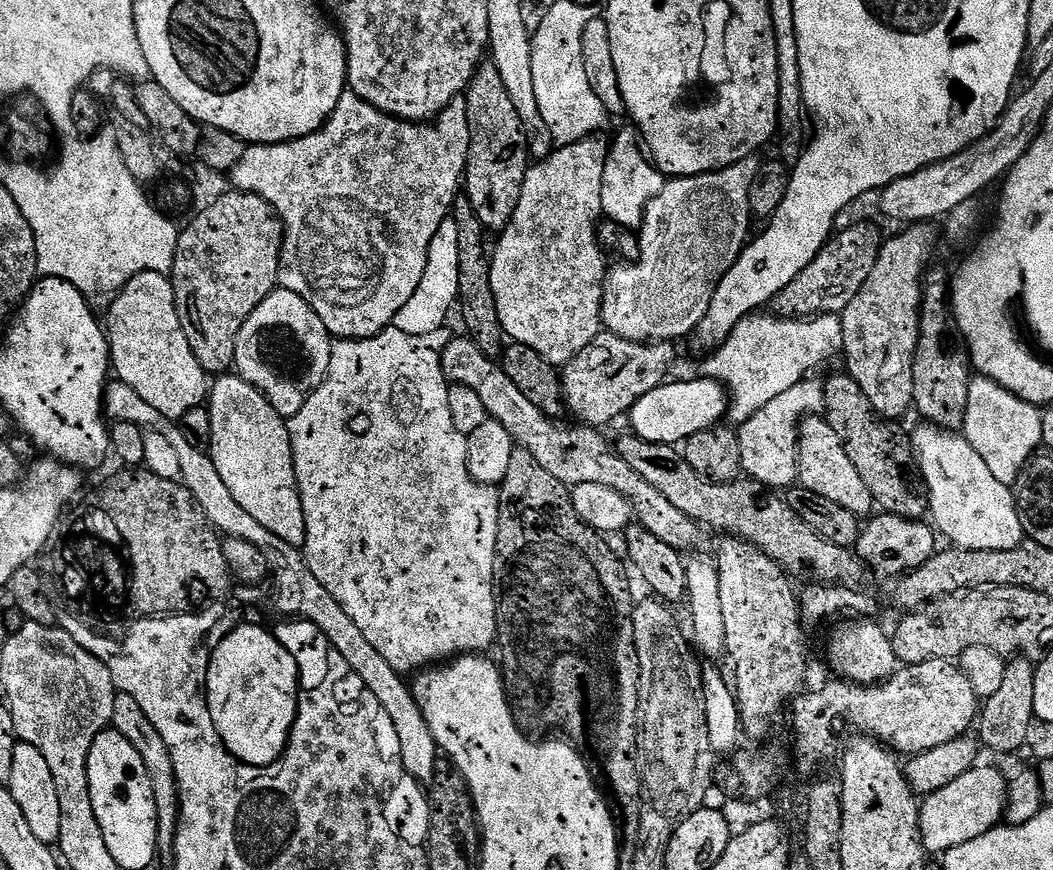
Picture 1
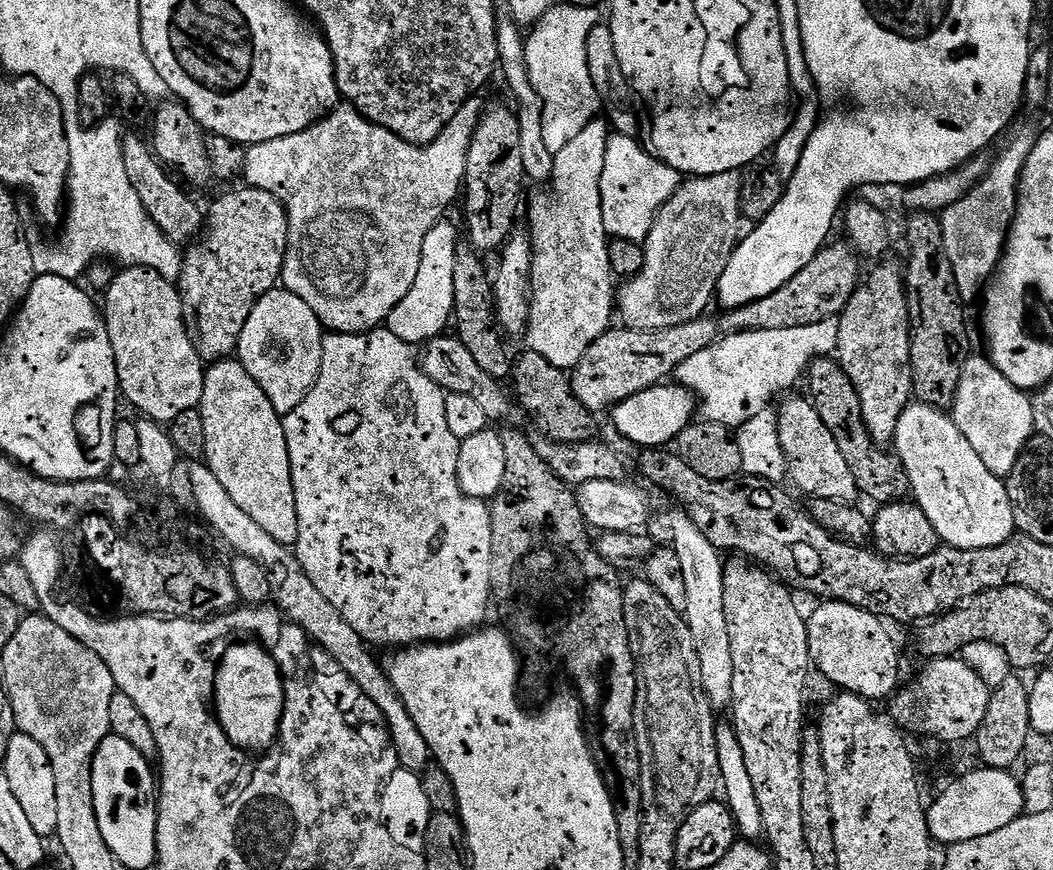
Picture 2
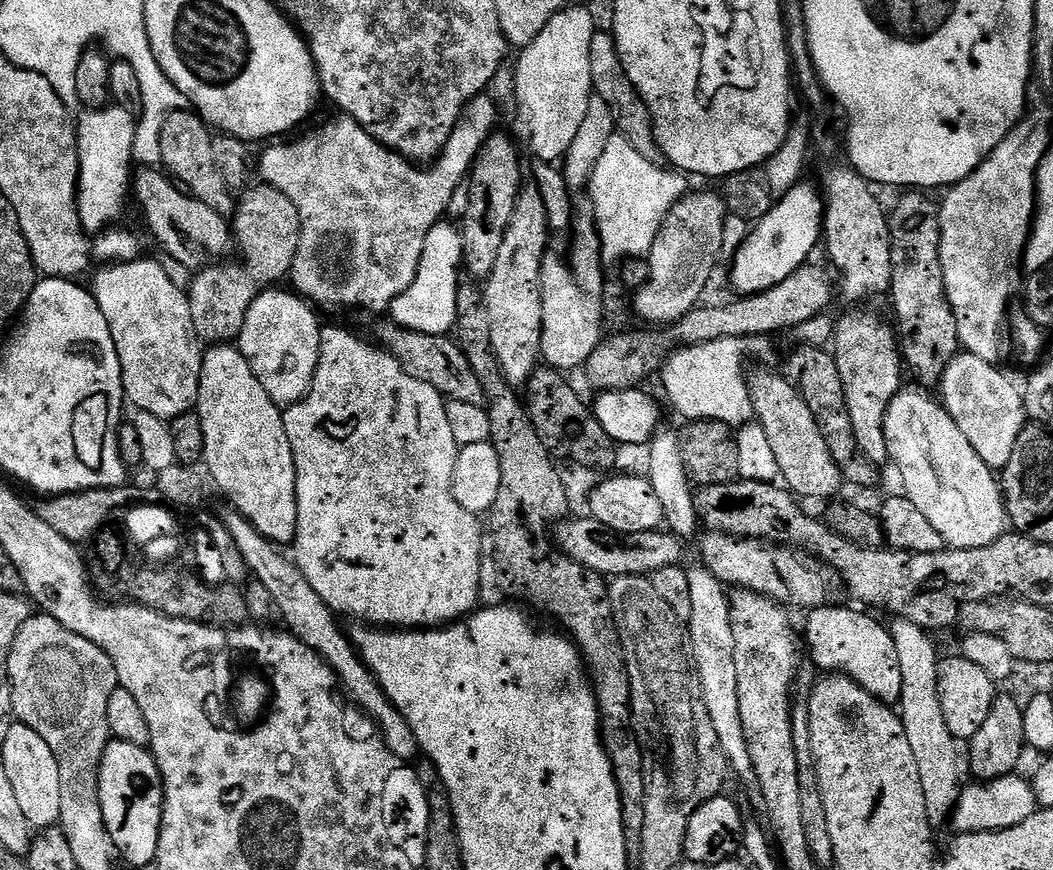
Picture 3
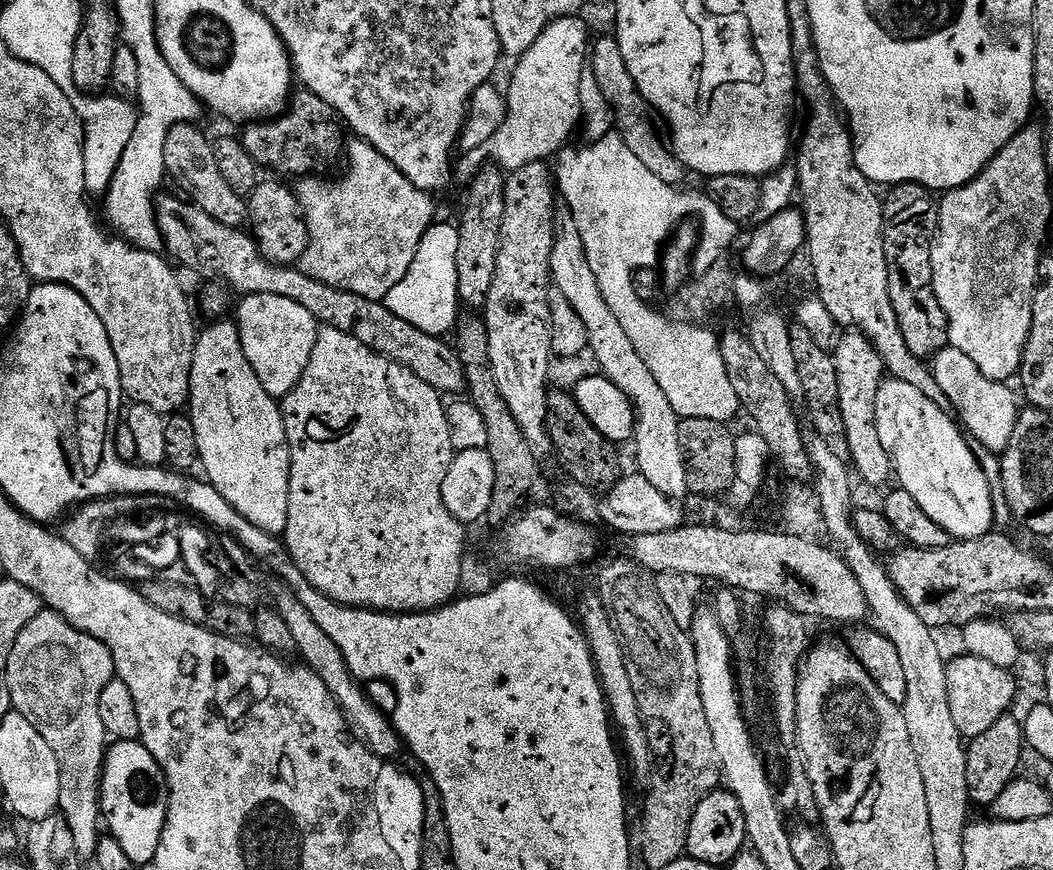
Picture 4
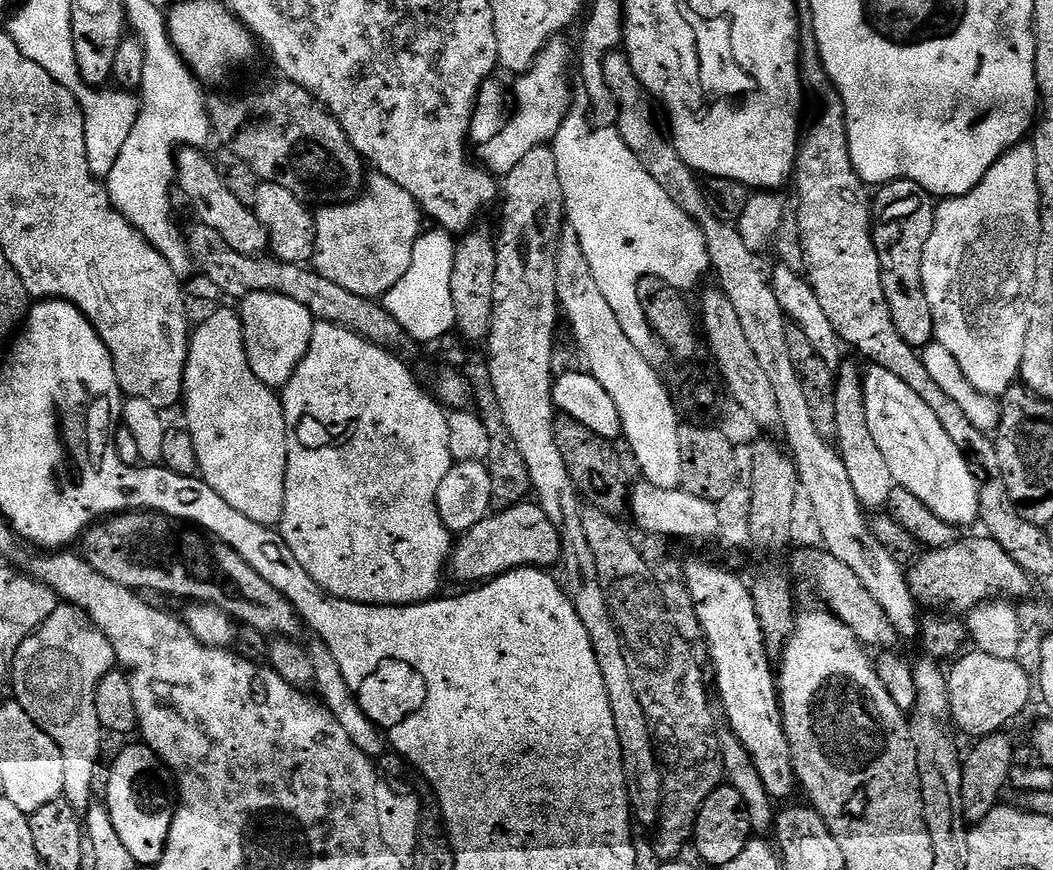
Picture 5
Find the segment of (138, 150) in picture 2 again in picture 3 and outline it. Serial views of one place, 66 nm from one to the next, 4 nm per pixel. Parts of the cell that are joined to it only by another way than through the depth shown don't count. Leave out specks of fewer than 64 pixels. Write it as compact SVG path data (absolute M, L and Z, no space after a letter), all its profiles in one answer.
M144 166L134 176L134 200L140 203L144 220L160 248L176 264L191 270L203 270L219 261L224 247L230 244L230 224L225 213L210 210L206 202L189 196L159 167Z

